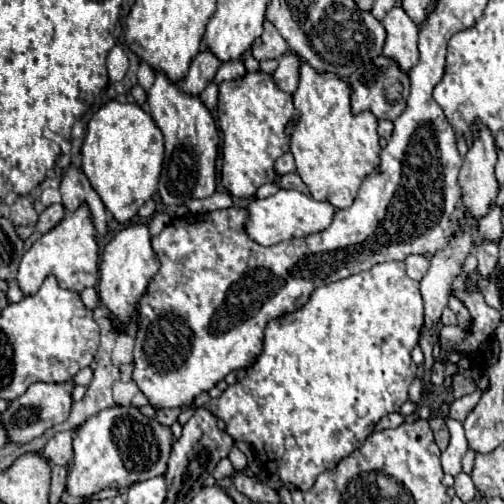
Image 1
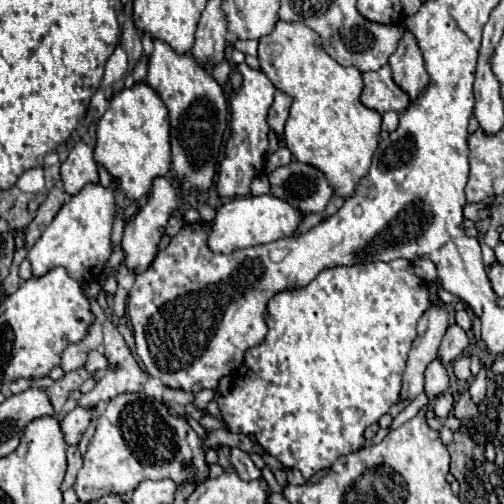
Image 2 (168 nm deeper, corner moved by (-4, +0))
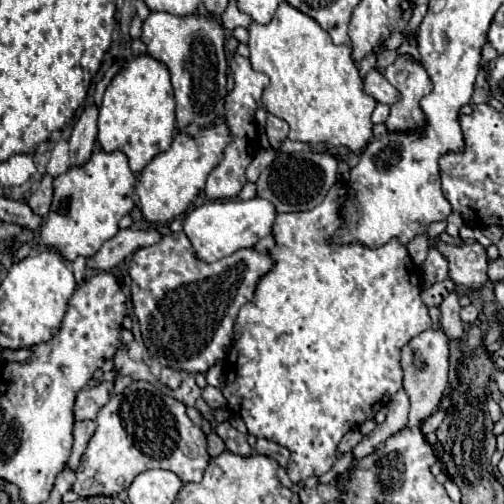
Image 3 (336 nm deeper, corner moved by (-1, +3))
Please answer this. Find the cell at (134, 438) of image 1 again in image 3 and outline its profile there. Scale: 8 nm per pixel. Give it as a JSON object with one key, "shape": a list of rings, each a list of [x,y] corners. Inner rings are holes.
{"shape":[[[134,381],[130,387],[126,387],[122,393],[114,395],[98,413],[96,417],[96,433],[92,435],[82,459],[80,467],[76,471],[76,481],[72,485],[72,491],[80,497],[92,497],[92,495],[118,495],[124,489],[130,487],[134,477],[146,469],[168,469],[174,471],[184,483],[200,481],[202,473],[210,461],[210,455],[206,451],[206,435],[204,431],[190,421],[186,415],[186,405],[176,401],[170,395],[164,395],[160,389],[146,381]]]}

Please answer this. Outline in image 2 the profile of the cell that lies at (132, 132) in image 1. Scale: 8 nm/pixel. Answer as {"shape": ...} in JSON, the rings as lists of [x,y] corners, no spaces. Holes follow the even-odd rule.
{"shape":[[[135,84],[133,88],[117,92],[107,112],[97,124],[95,136],[95,162],[103,166],[115,180],[117,190],[127,200],[139,200],[153,188],[157,176],[167,176],[171,170],[171,146],[169,146],[169,116],[157,92],[147,84]]]}

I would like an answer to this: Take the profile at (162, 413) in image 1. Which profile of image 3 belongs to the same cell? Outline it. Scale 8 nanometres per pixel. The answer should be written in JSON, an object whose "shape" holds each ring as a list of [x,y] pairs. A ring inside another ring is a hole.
{"shape":[[[162,367],[162,375],[160,381],[172,389],[176,389],[182,383],[182,373],[178,369],[170,369],[170,367]]]}

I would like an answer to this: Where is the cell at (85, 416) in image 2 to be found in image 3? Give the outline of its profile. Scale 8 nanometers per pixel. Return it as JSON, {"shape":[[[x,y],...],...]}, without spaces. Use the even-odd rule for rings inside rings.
{"shape":[[[102,381],[96,387],[84,387],[78,393],[76,405],[74,405],[74,417],[76,417],[76,421],[96,419],[98,411],[108,403],[112,387],[114,387],[114,381]]]}

